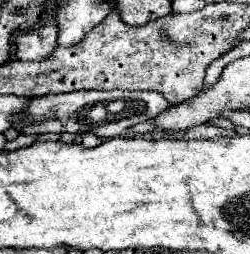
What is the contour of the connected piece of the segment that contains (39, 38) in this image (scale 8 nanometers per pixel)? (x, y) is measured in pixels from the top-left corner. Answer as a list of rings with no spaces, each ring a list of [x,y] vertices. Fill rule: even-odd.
[[[57,26],[35,28],[33,32],[17,36],[17,58],[19,60],[45,60],[57,48]]]

